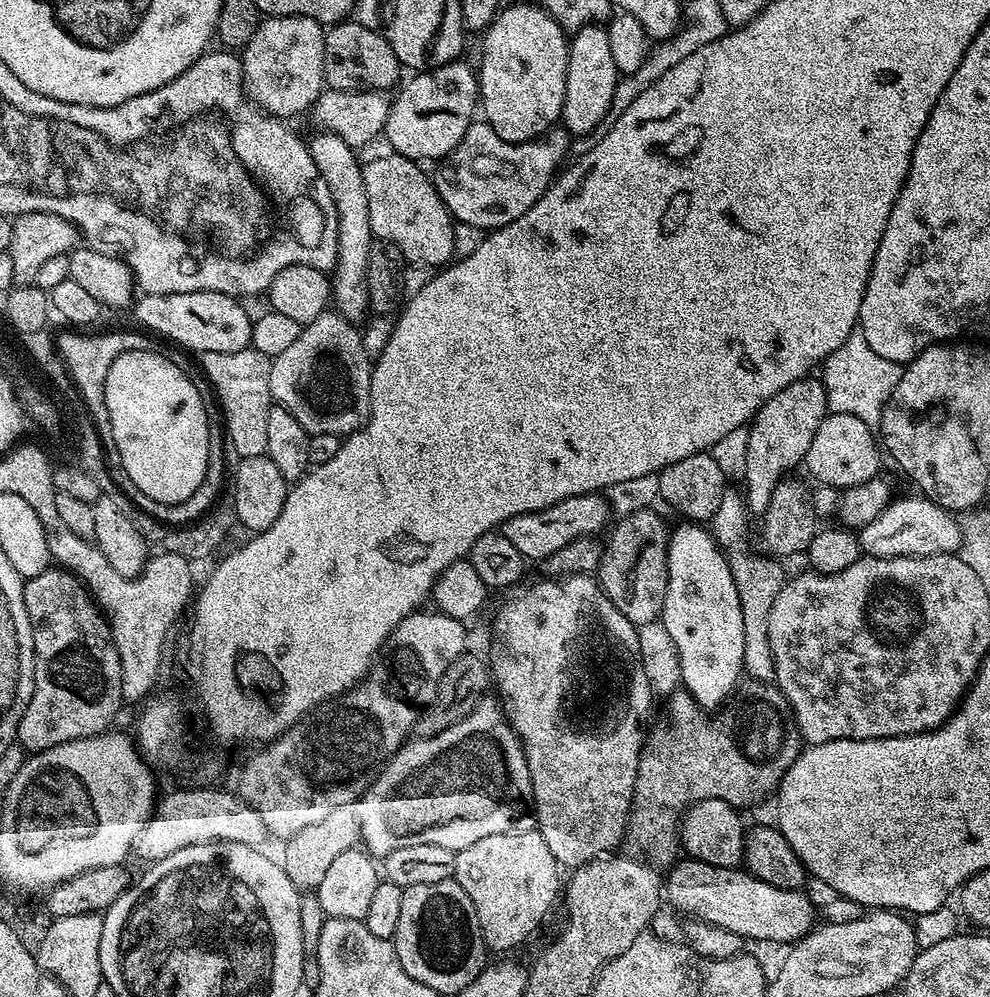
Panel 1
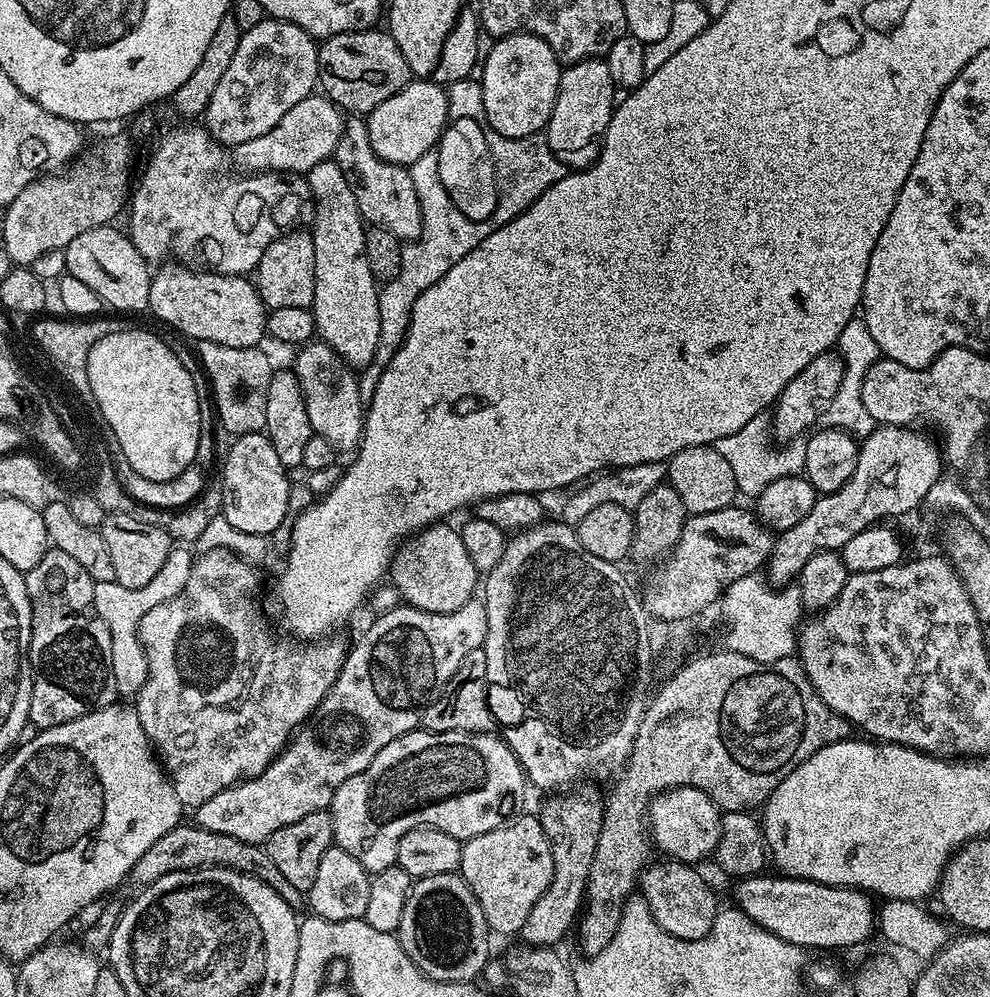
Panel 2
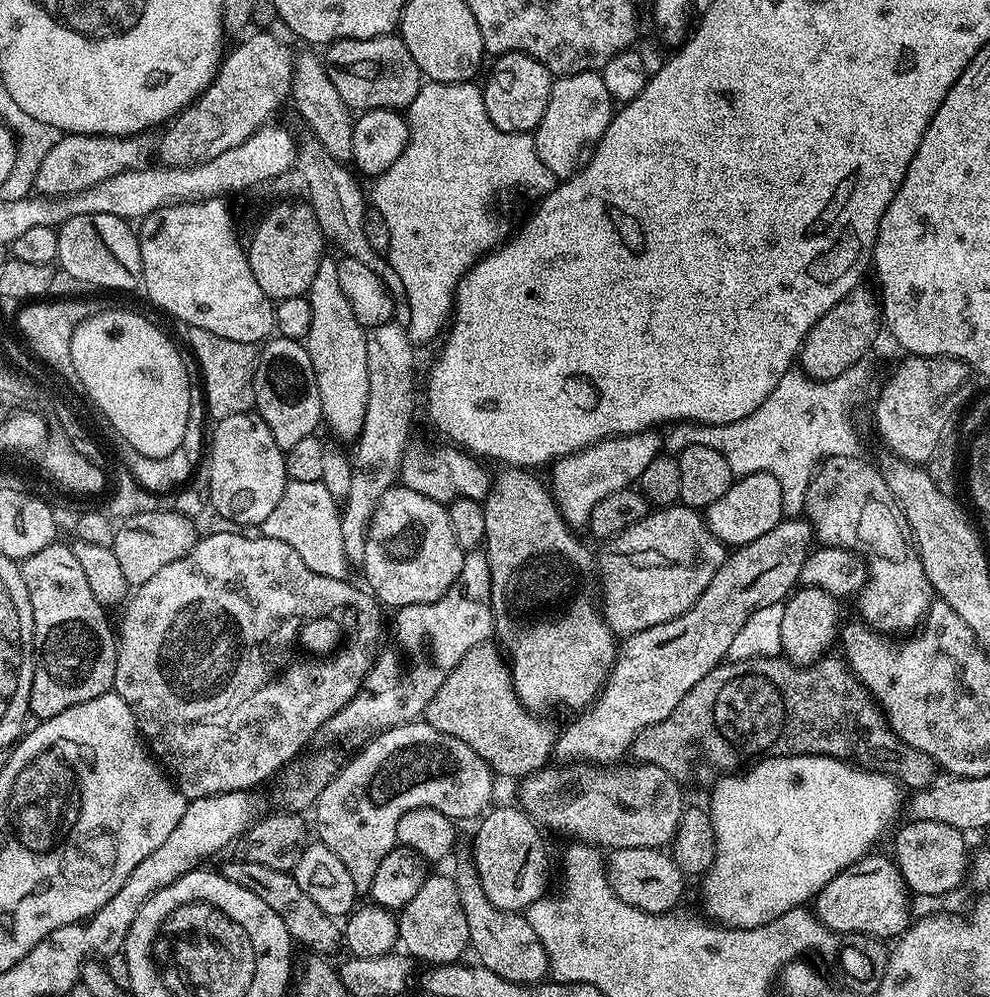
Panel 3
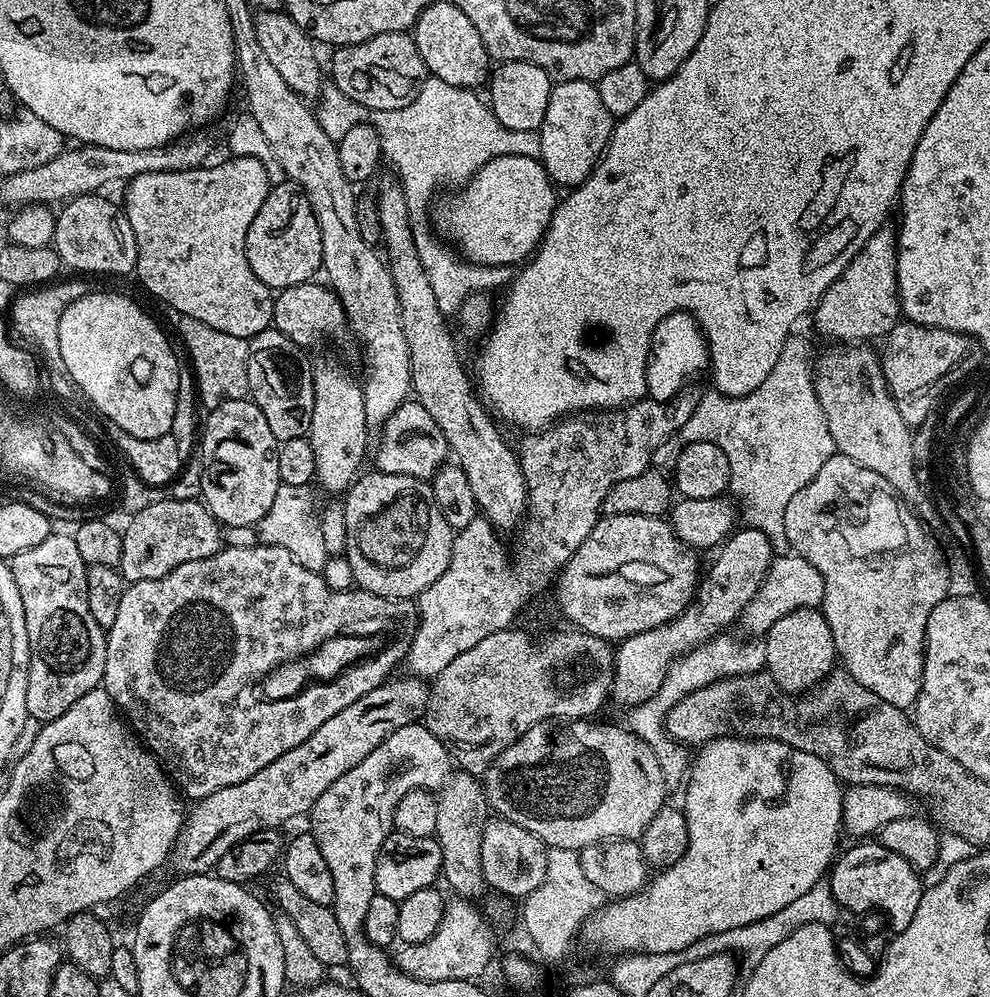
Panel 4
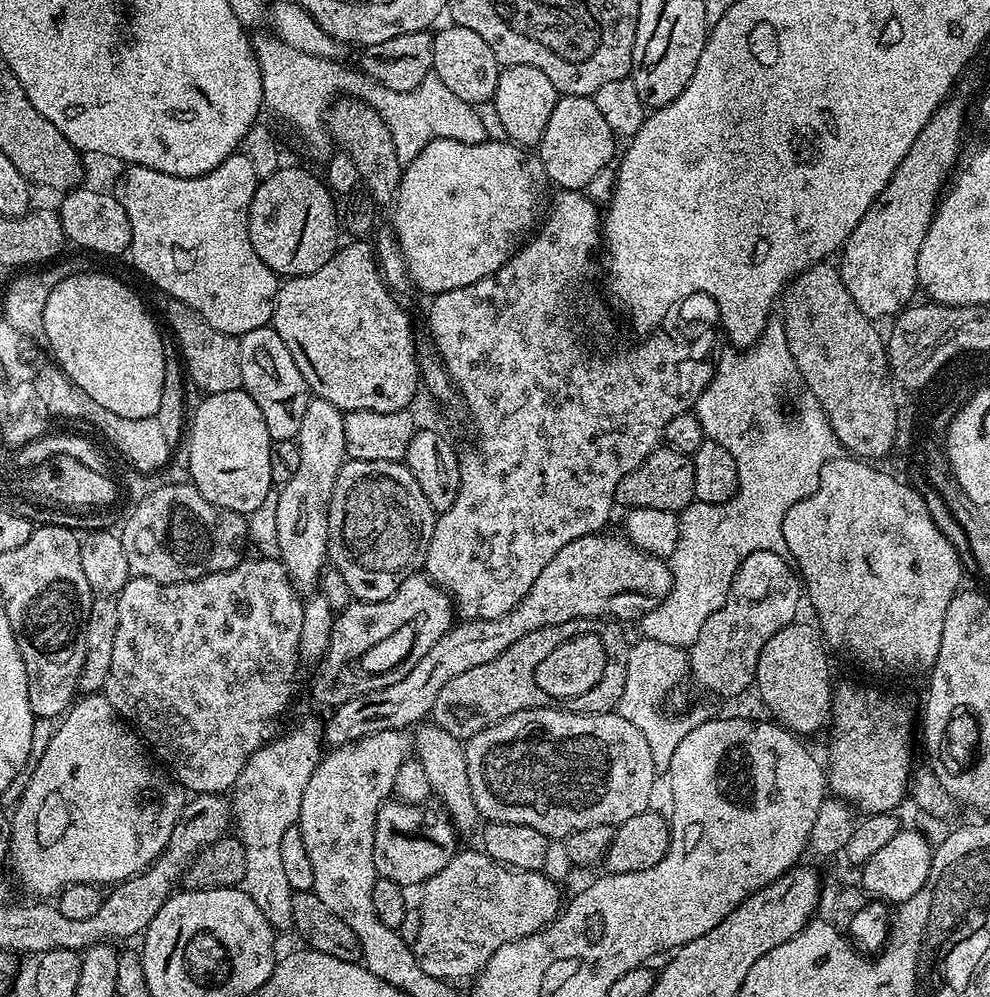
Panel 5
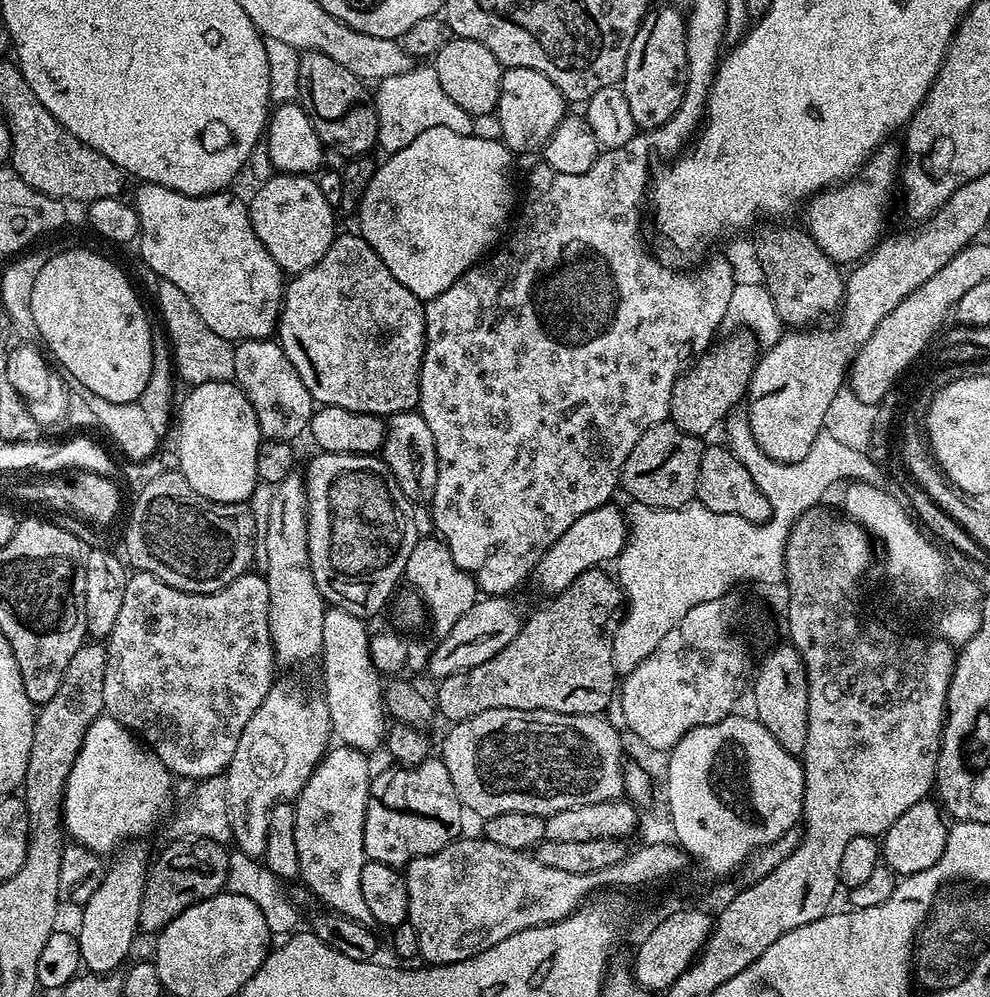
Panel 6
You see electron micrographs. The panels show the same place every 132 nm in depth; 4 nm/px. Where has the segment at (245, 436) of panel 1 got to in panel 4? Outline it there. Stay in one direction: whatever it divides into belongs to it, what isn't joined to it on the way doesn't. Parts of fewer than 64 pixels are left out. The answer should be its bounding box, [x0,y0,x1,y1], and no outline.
[178,316,249,410]

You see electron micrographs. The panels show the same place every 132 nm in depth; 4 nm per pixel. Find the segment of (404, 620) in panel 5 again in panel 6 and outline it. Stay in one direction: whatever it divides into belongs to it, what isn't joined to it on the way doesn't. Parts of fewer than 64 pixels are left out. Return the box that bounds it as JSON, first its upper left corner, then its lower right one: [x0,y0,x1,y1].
[406,535,478,635]

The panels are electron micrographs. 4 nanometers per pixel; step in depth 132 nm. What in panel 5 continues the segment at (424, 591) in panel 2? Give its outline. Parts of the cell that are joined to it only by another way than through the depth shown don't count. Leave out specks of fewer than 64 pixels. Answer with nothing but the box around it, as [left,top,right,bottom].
[328,459,437,602]

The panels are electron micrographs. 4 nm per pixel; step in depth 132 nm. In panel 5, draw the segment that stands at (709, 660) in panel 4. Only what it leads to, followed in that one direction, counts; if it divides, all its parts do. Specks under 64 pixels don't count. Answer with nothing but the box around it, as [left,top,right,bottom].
[618,638,710,770]

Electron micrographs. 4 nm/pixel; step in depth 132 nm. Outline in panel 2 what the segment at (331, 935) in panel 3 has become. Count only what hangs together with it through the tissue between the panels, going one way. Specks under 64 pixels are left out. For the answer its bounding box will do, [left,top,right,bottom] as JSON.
[130,822,302,906]

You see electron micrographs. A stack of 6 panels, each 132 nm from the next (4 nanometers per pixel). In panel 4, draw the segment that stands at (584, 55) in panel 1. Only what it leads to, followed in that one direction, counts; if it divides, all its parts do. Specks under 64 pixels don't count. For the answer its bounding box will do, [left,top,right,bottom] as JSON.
[539,80,614,185]

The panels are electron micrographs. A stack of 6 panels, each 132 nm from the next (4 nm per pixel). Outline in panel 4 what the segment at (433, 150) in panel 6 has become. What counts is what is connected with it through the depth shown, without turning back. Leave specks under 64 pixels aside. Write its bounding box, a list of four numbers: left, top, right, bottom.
[441,156,558,270]

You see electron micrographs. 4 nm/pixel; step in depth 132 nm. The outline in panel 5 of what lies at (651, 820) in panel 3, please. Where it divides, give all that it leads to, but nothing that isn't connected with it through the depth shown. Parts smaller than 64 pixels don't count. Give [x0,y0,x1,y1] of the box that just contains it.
[463,706,658,838]

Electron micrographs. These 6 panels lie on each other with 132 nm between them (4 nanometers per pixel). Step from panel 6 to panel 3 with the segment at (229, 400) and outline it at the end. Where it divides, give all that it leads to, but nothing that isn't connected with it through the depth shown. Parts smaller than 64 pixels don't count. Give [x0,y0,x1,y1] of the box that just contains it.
[206,411,288,526]

